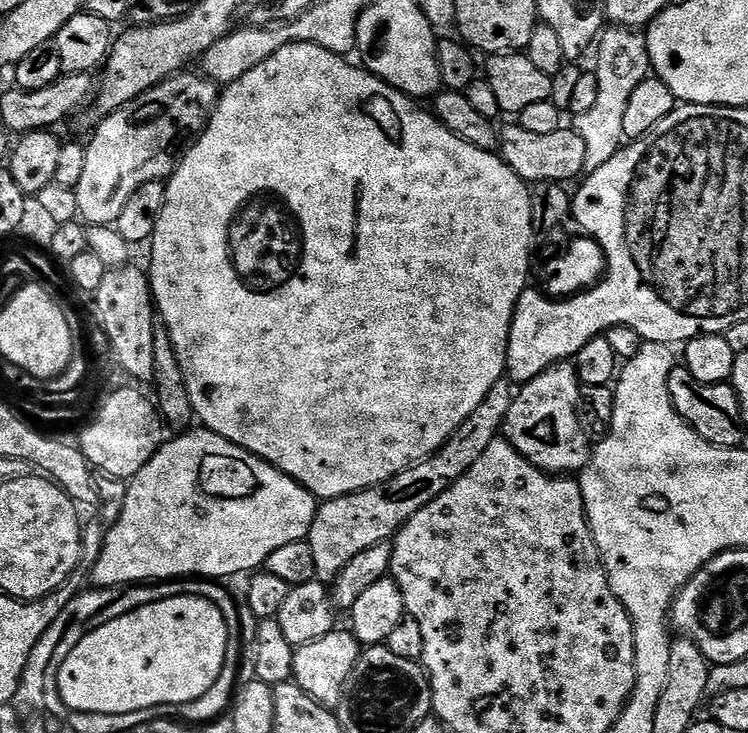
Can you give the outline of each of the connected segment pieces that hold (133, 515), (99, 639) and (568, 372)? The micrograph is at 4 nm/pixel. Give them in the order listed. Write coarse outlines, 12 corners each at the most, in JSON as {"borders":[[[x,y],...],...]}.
{"borders":[[[203,426],[127,485],[91,583],[224,578],[318,501]],[[168,596],[62,662],[72,712],[189,704],[219,685],[222,610]],[[575,363],[515,393],[503,439],[543,472],[579,474],[590,441]]]}

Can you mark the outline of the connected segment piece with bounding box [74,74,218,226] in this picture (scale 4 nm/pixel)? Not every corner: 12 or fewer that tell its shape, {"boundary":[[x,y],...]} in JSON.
{"boundary":[[171,76],[99,121],[74,190],[85,225],[167,181],[218,88]]}

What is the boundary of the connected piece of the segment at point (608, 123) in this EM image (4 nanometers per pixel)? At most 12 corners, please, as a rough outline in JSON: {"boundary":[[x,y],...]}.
{"boundary":[[605,27],[595,52],[598,98],[574,120],[585,173],[625,139],[622,114],[650,76],[639,31]]}

